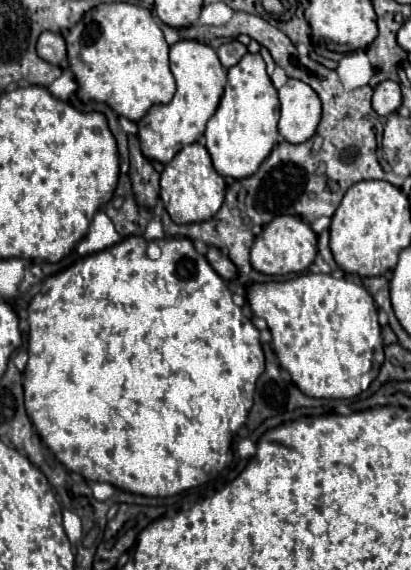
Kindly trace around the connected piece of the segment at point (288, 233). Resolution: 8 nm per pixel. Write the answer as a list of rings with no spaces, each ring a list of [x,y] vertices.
[[[279,215],[269,225],[263,227],[261,235],[255,237],[251,247],[251,265],[255,271],[265,275],[287,275],[307,271],[317,255],[317,235],[311,227],[293,215]]]

